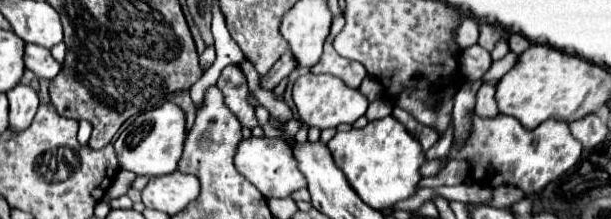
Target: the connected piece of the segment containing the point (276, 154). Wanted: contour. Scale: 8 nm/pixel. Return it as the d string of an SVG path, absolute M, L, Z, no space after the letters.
M257 137L243 139L239 143L239 147L237 147L235 167L267 199L271 199L271 197L285 199L285 197L291 197L293 191L307 187L307 181L305 181L303 173L297 169L297 163L295 163L295 157L291 153L291 147L281 139L269 139L269 137L265 137L265 139L257 139Z

